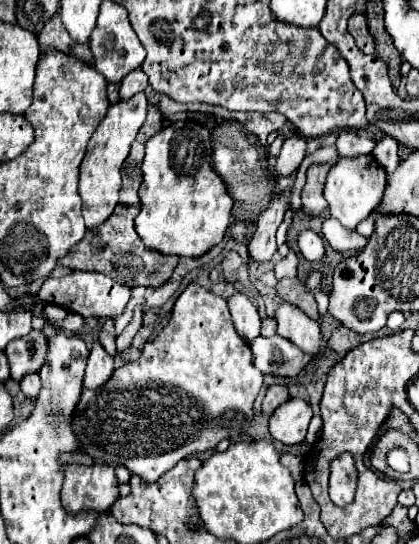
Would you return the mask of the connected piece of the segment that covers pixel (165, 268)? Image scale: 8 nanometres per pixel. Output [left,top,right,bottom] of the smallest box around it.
[59,206,177,288]

